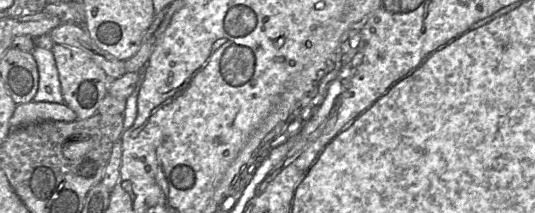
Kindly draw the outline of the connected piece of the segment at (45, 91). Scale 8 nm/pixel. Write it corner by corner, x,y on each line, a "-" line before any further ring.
35,46
31,53
39,72
39,86
33,101
64,103
59,72
52,50

